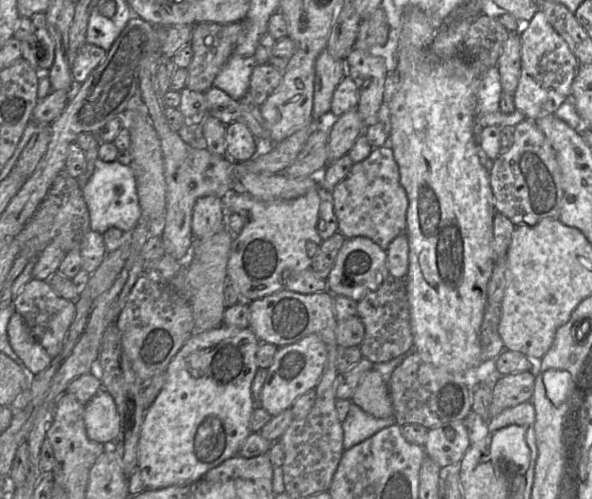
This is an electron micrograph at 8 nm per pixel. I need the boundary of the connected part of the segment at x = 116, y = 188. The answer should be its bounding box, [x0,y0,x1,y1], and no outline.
[82,158,142,234]

